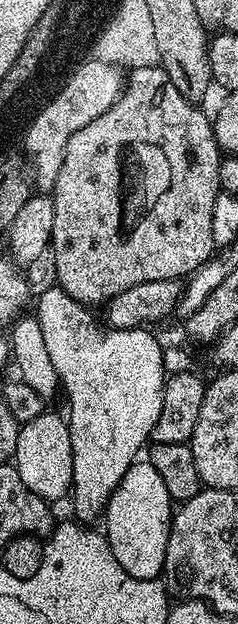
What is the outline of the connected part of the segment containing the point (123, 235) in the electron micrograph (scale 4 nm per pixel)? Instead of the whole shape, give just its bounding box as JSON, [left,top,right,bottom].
[50,66,221,305]

